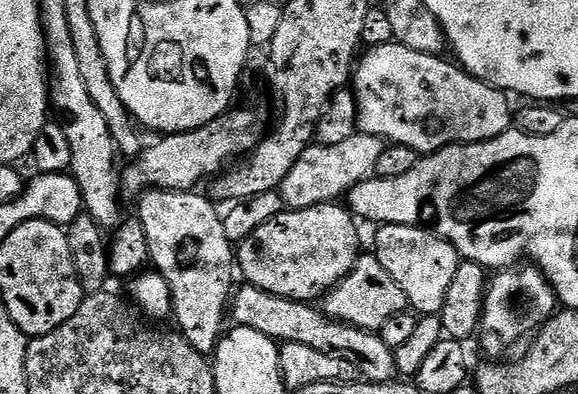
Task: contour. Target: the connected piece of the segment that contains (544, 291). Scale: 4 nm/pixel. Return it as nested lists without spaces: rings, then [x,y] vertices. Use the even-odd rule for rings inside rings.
[[[531,264],[498,271],[490,279],[483,298],[483,317],[478,333],[483,334],[483,350],[491,360],[516,360],[527,352],[541,327],[557,313],[555,287]]]

